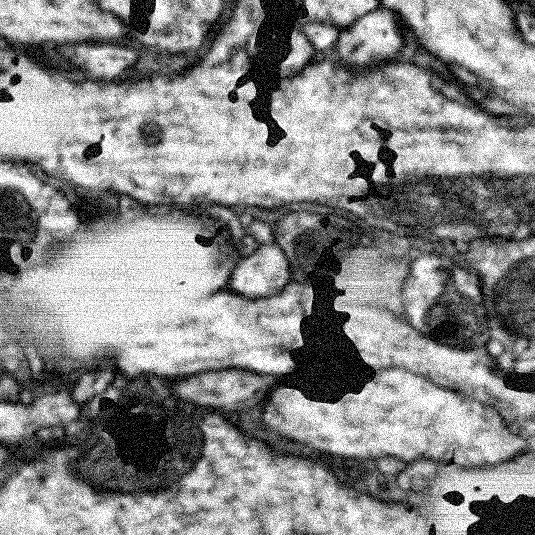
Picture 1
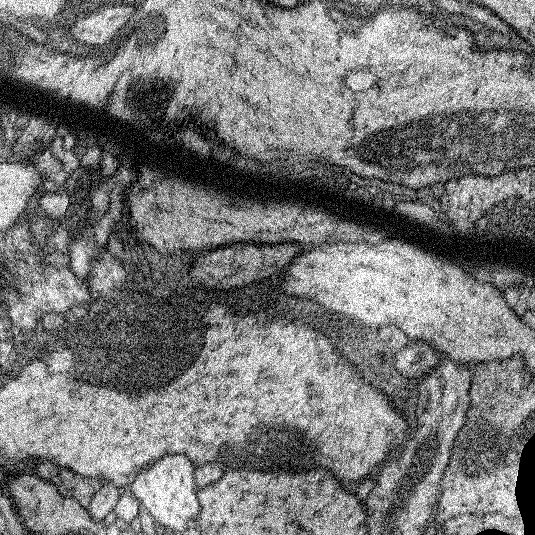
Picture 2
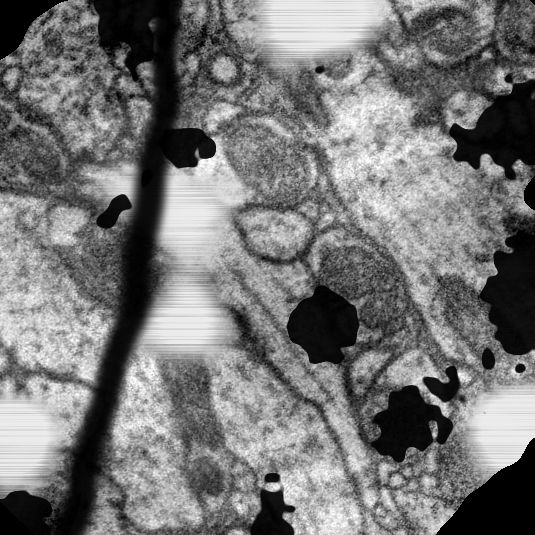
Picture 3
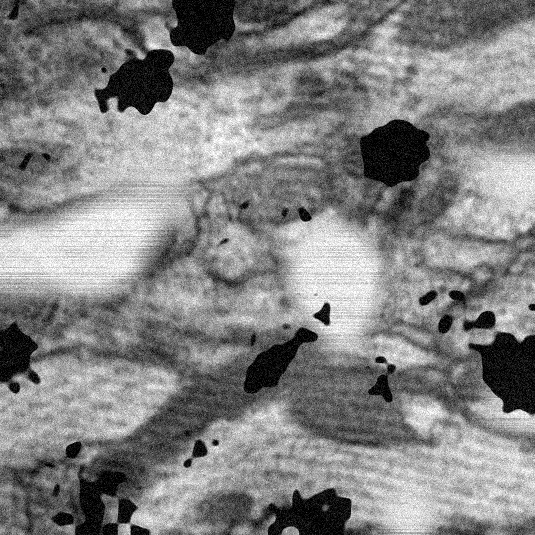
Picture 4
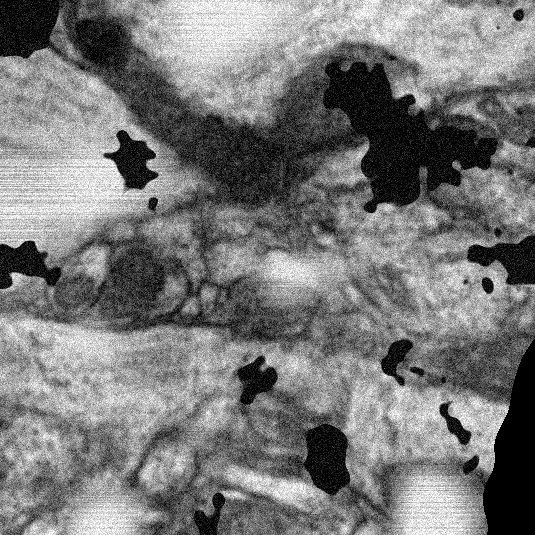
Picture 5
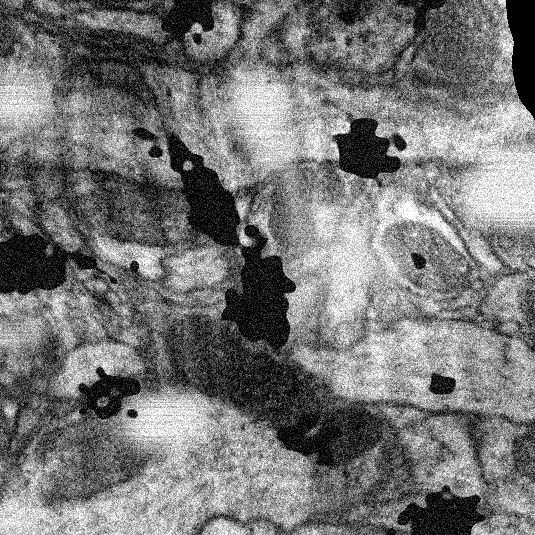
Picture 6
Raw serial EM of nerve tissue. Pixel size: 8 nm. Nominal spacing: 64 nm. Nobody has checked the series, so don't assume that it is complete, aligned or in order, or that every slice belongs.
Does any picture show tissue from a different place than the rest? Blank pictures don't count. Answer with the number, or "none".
none

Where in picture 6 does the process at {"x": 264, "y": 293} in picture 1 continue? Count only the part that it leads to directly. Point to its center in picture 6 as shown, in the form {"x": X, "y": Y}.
{"x": 196, "y": 269}

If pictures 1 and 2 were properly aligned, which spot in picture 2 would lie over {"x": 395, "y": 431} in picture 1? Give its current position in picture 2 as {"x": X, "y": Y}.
{"x": 397, "y": 297}

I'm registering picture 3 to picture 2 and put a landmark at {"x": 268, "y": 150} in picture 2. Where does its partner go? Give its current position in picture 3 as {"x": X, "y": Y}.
{"x": 366, "y": 212}

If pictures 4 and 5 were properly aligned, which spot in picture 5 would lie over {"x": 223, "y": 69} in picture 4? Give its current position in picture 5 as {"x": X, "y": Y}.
{"x": 206, "y": 448}

